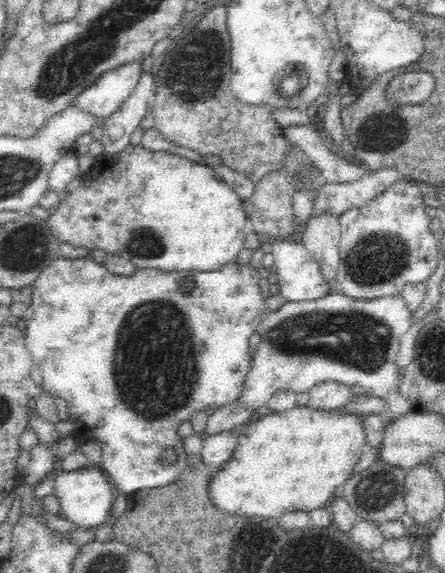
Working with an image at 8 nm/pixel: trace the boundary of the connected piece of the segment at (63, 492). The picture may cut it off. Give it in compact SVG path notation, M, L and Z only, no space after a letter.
M100 466L62 472L54 479L54 492L61 502L59 513L79 527L96 529L109 526L113 519L111 480Z

